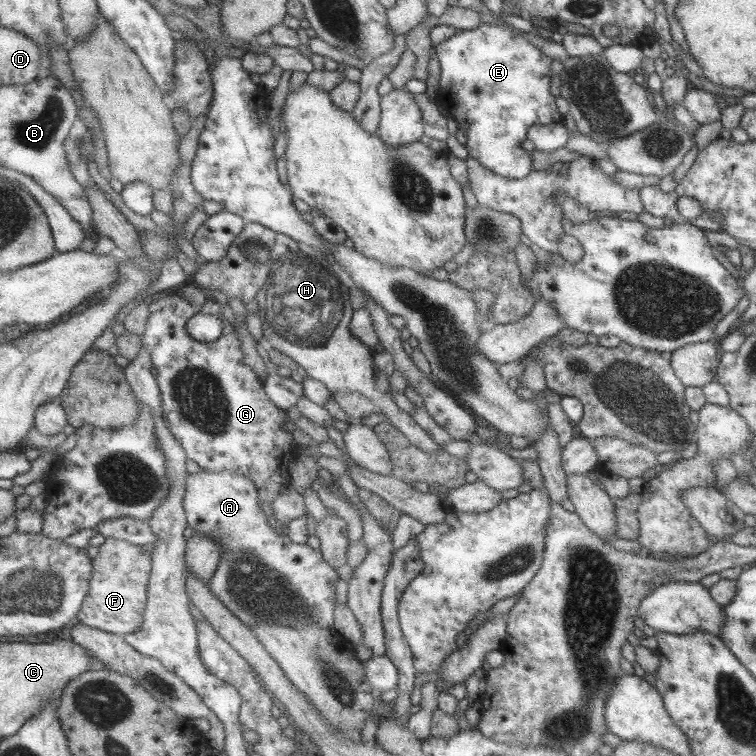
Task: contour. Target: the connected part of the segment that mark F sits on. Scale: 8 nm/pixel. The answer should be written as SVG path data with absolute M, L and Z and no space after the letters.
M107 537L93 559L93 578L84 606L77 620L118 635L137 632L145 622L148 607L149 583L152 575L152 552L143 550L143 545L127 540Z

